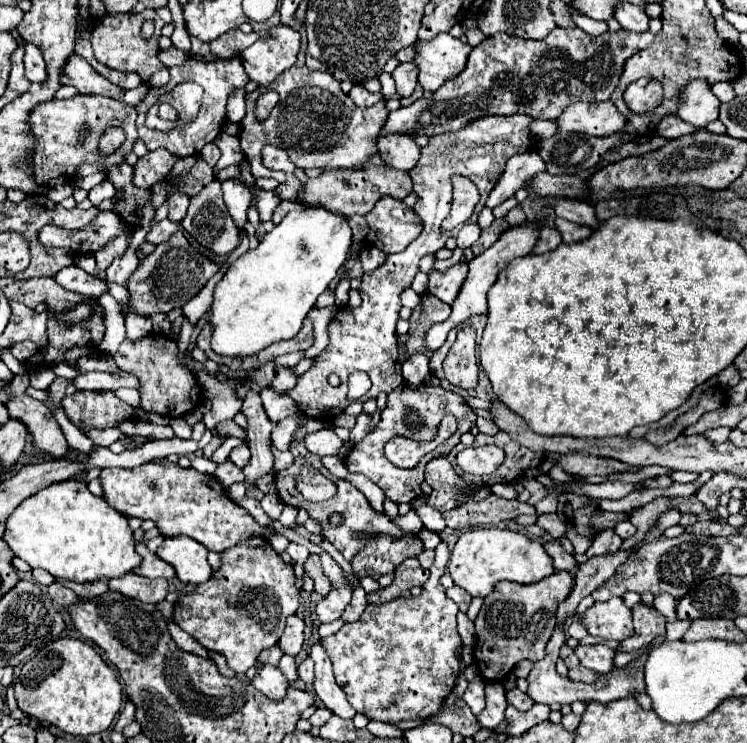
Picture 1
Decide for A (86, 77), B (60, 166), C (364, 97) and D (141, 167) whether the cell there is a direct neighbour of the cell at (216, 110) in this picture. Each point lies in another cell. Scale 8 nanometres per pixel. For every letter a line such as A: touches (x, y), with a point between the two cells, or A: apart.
A: touches (144, 97)
B: touches (135, 122)
C: apart
D: touches (166, 149)

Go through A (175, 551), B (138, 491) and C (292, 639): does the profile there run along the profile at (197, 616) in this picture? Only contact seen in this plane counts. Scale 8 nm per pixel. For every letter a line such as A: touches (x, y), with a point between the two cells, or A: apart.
A: touches (206, 580)
B: touches (244, 540)
C: touches (285, 625)

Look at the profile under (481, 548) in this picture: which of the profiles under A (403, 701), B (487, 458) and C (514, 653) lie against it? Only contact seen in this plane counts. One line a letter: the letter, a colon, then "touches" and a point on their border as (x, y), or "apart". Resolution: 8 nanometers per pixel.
A: touches (448, 561)
B: apart
C: touches (519, 583)

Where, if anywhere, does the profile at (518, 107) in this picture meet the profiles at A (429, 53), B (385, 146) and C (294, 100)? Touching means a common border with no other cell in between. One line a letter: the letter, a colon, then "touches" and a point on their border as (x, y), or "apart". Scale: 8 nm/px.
A: touches (458, 74)
B: touches (398, 132)
C: touches (385, 123)

